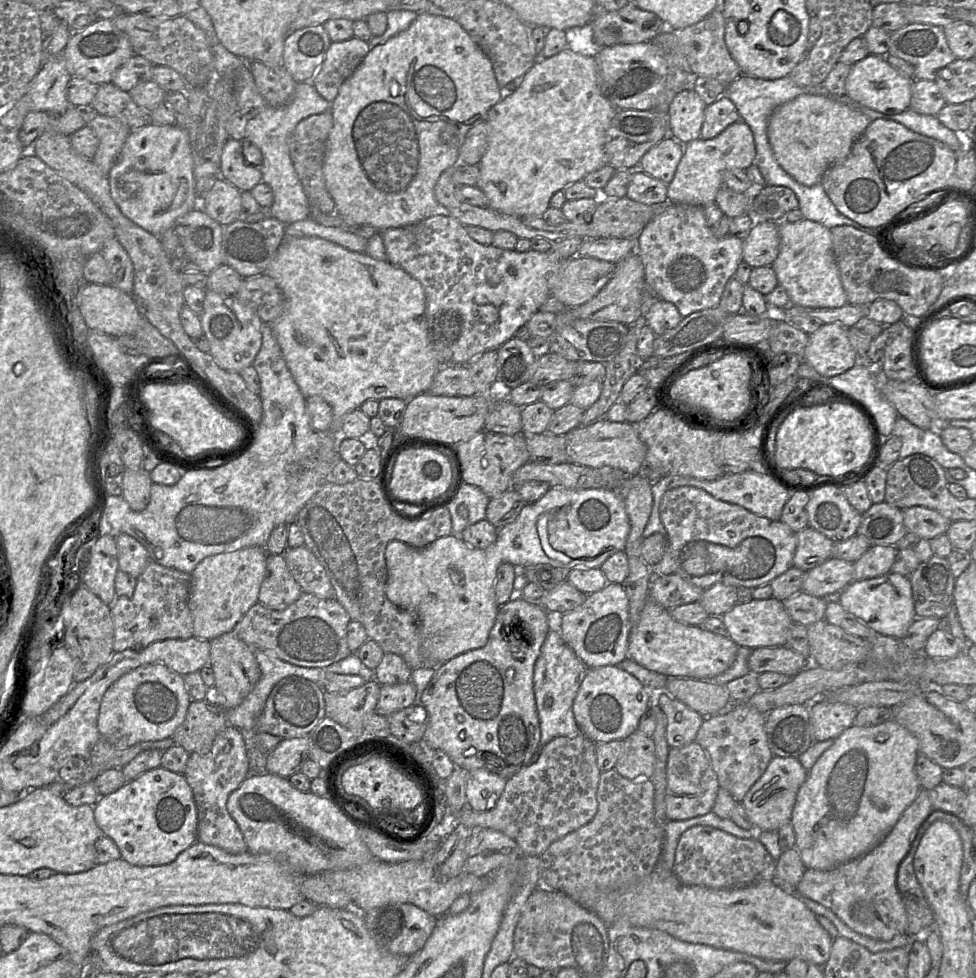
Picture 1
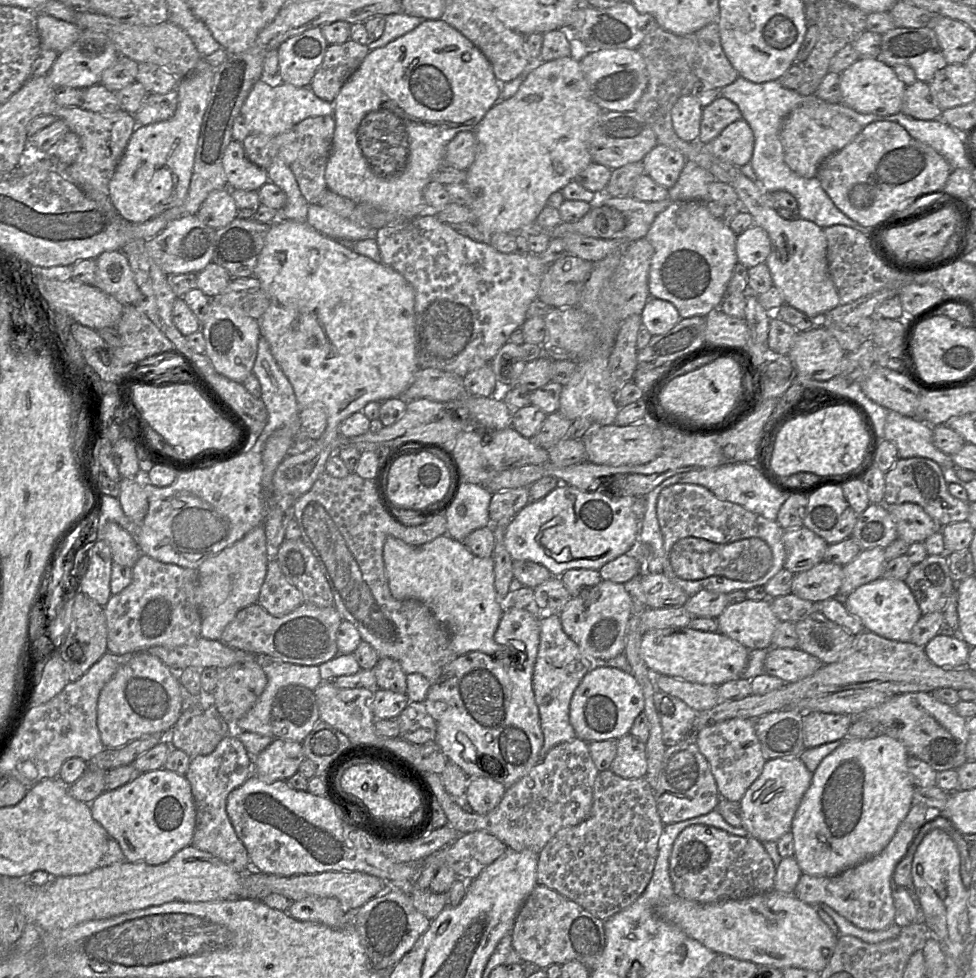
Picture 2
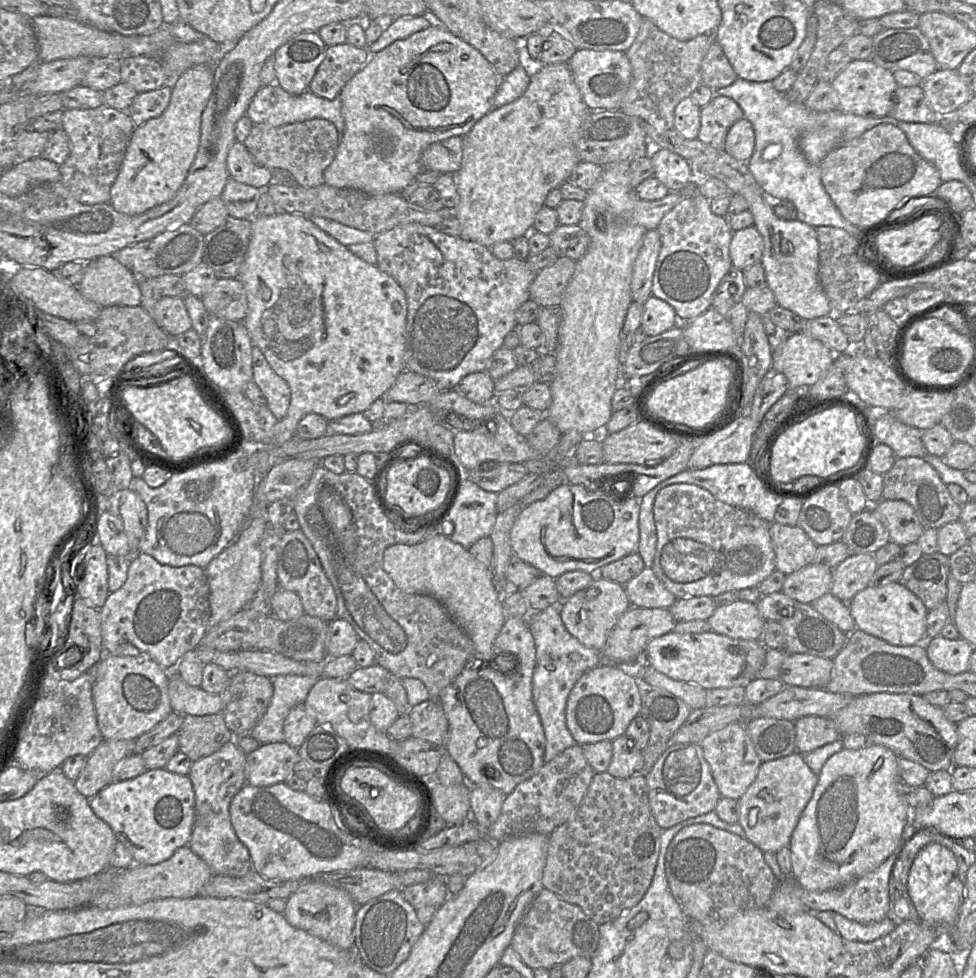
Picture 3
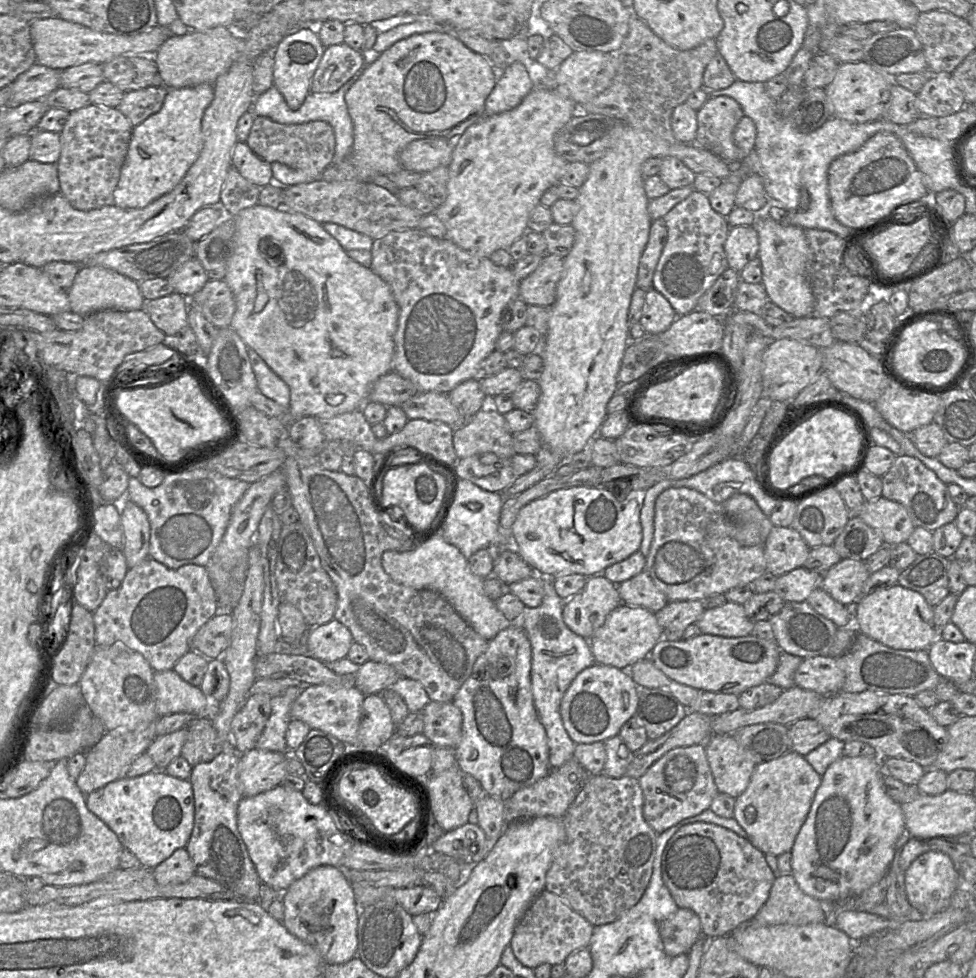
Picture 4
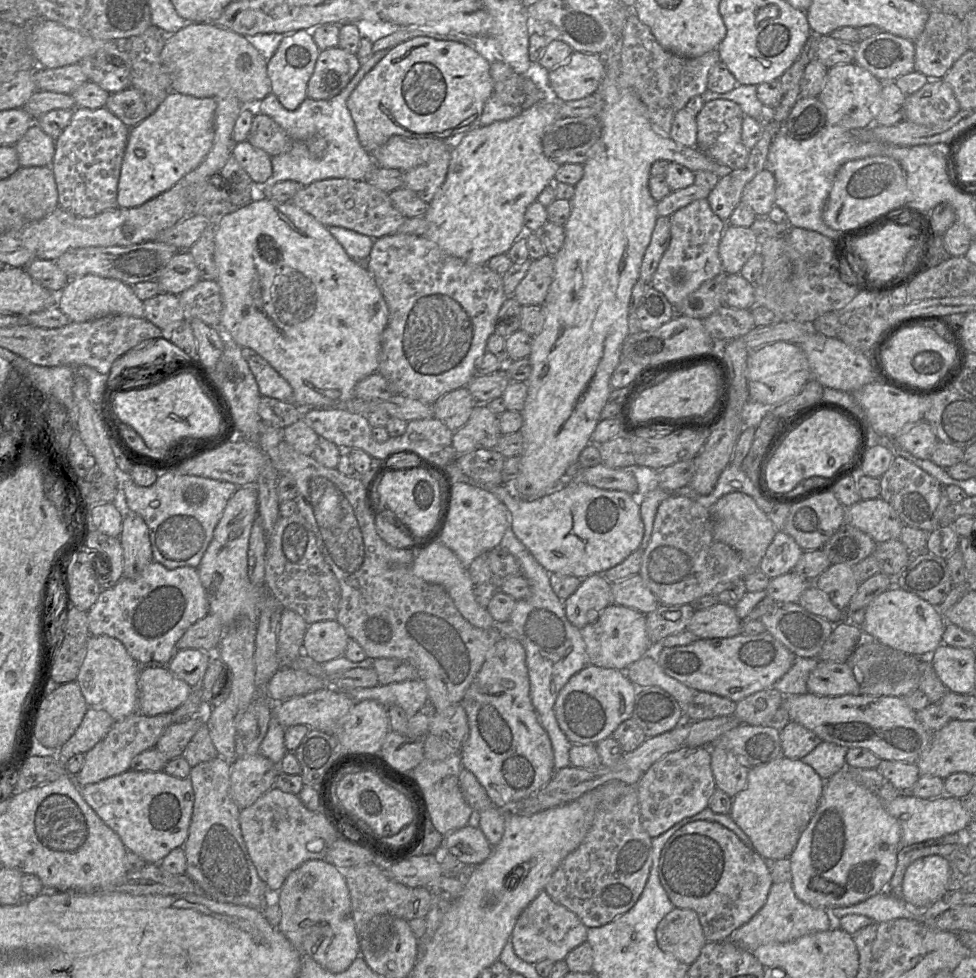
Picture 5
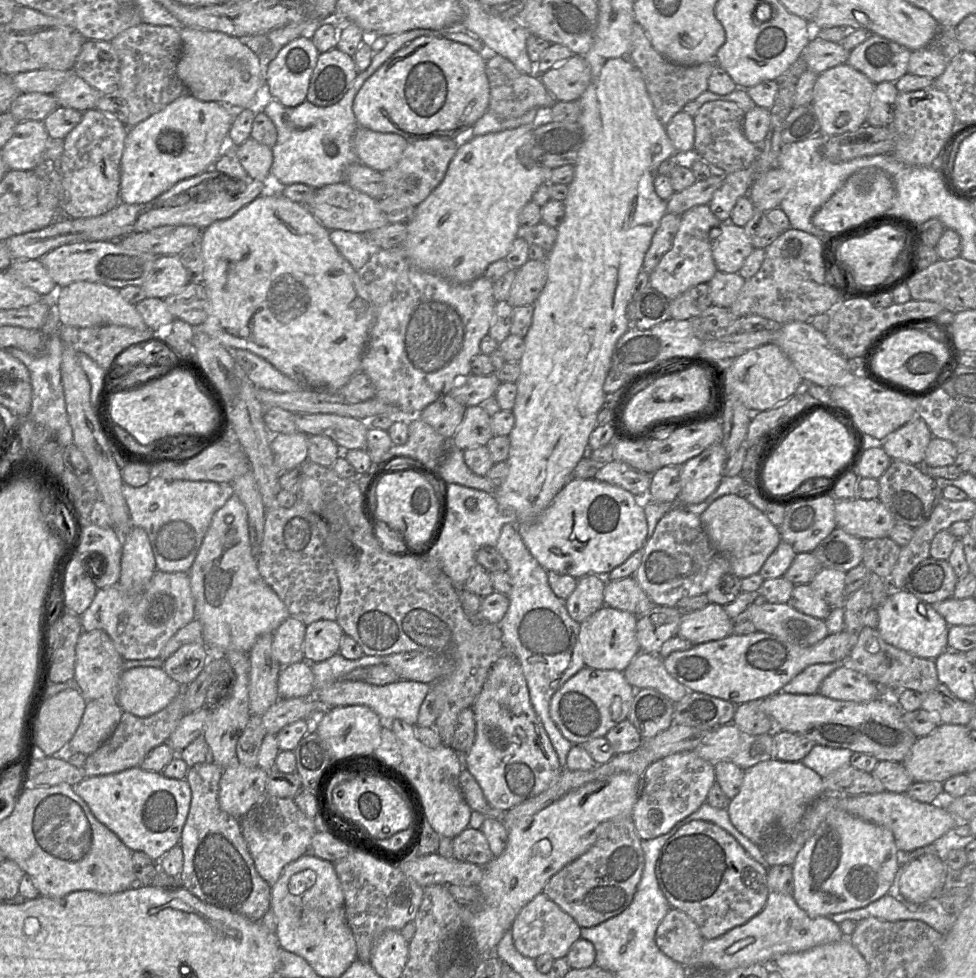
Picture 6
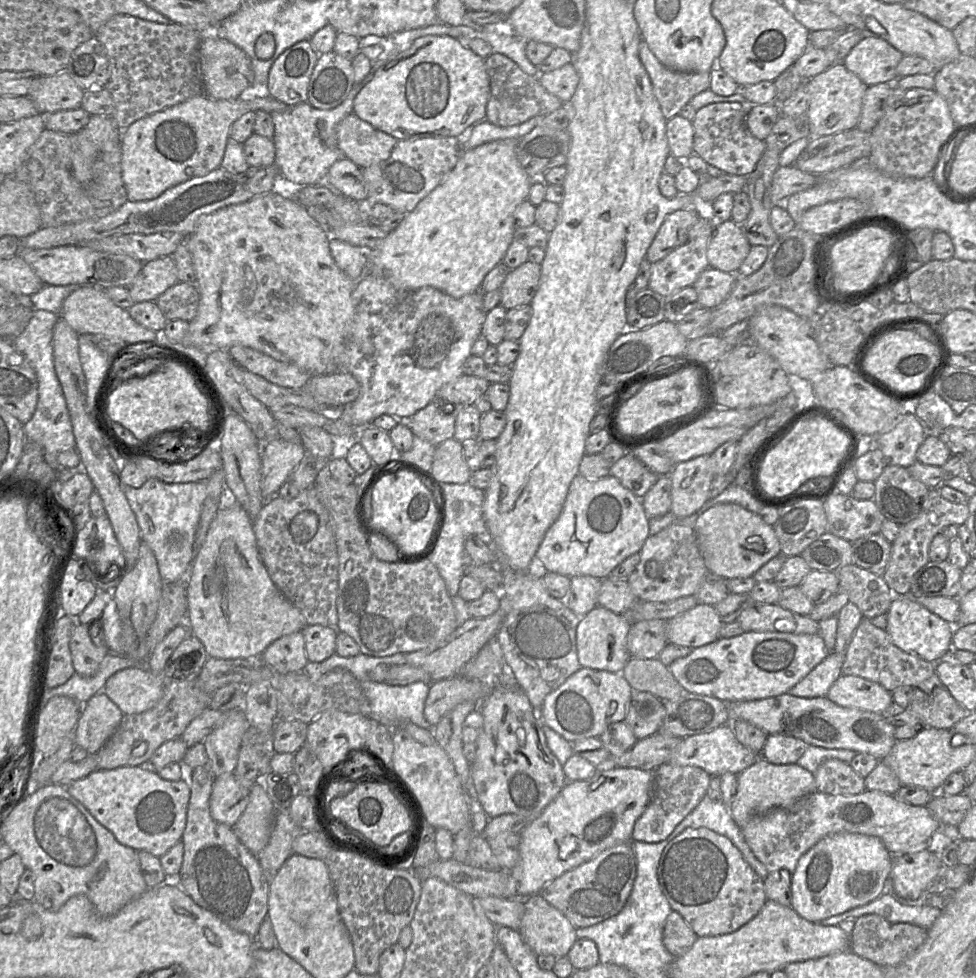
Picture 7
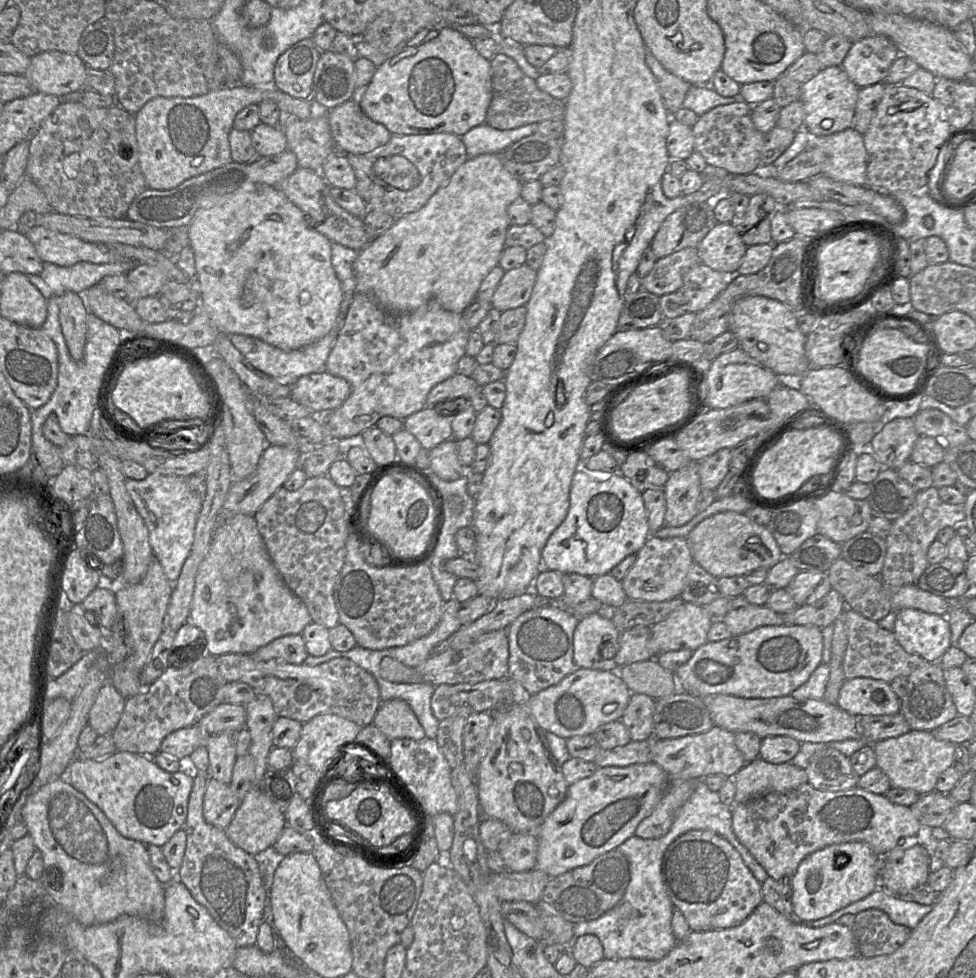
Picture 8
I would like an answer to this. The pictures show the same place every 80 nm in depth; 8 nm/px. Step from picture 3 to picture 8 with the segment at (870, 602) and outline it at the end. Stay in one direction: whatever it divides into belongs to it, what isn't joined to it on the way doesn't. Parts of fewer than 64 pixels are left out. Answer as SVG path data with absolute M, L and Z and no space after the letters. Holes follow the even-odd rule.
M914 608L896 612L893 633L907 653L918 655L929 663L938 662L951 647L951 630L946 616Z

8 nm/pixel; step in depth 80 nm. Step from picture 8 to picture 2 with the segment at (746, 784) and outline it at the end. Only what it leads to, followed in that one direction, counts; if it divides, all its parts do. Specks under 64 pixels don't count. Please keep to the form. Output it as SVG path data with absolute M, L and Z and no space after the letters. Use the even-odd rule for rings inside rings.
M800 757L767 760L759 777L739 801L742 827L749 836L760 842L777 842L784 834L791 831L795 812L811 784L812 776L813 773L807 769Z

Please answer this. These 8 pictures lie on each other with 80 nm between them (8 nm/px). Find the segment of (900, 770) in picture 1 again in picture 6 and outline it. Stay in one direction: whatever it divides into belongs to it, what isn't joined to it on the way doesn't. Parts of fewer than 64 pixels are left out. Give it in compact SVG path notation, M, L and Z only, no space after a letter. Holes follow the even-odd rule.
M834 809L795 858L793 898L812 918L859 909L892 891L898 869L899 850L889 829Z

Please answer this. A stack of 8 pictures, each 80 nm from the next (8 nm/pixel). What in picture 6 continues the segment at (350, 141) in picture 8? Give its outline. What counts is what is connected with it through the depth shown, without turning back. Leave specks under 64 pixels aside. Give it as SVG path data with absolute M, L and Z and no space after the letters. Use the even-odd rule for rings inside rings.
M360 126L354 134L358 161L379 172L395 166L408 144L399 134L375 132Z

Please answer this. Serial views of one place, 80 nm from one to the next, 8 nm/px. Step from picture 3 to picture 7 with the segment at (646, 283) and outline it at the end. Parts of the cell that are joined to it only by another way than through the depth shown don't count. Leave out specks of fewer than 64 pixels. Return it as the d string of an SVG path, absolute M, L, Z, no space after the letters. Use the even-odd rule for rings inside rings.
M682 209L668 214L647 250L646 258L653 264L688 240L690 229L699 219L696 209Z

